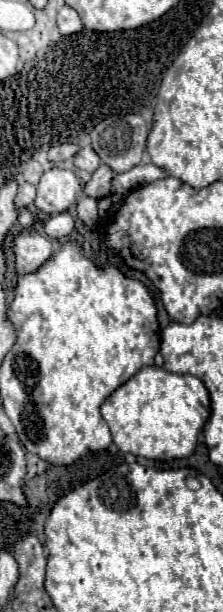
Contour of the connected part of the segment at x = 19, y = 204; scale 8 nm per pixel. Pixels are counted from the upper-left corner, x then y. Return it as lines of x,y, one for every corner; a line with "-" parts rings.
24,182
22,186
18,186
18,196
16,196
16,208
26,208
34,202
34,196
36,196
36,186

